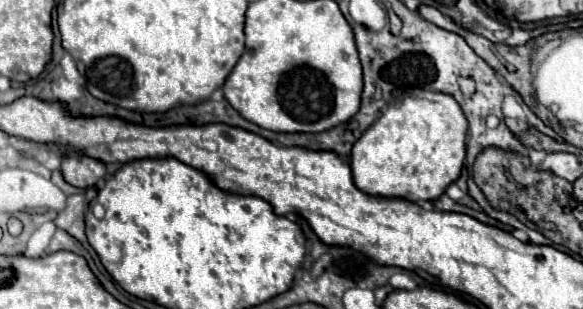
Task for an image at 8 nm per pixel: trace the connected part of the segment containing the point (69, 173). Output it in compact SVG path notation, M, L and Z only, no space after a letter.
M69 151L63 157L61 171L63 171L63 177L67 183L87 189L87 187L97 185L99 179L105 177L105 163L101 163L93 157L87 157L79 151Z

